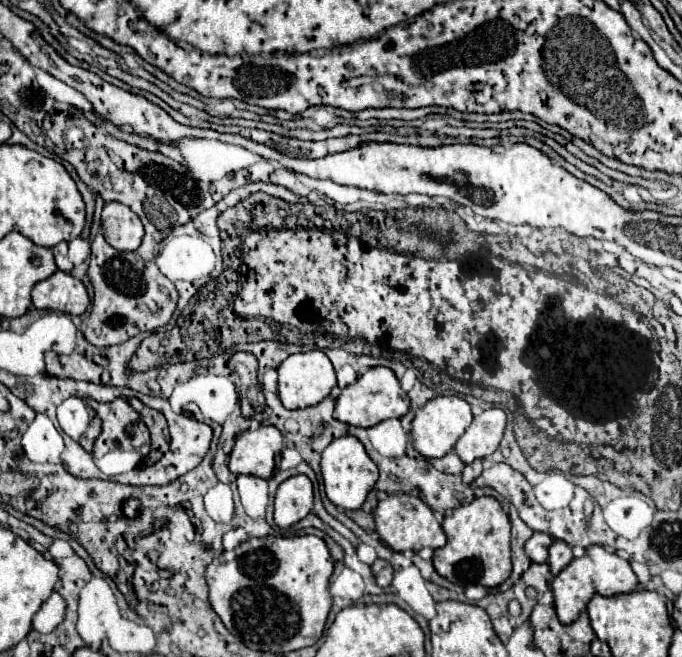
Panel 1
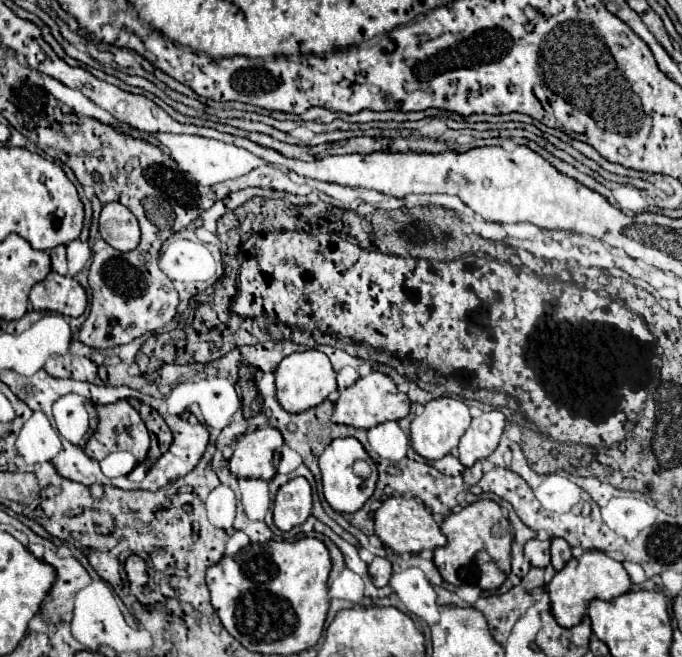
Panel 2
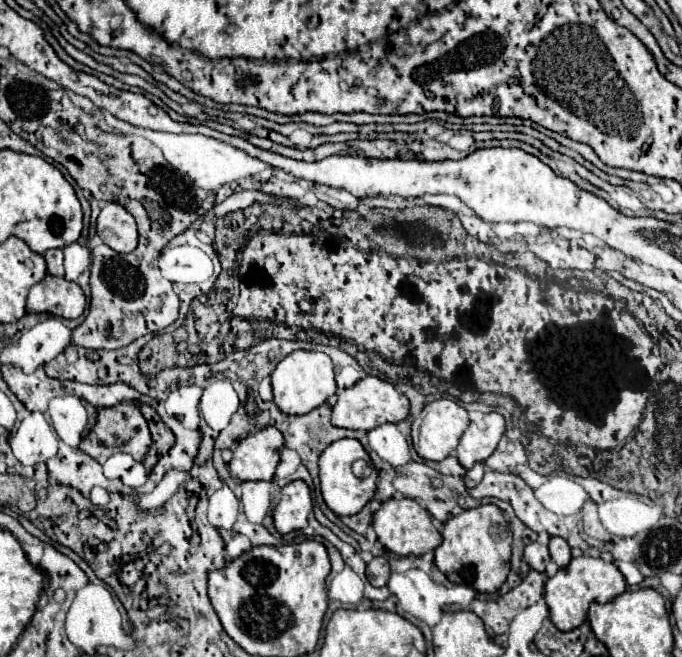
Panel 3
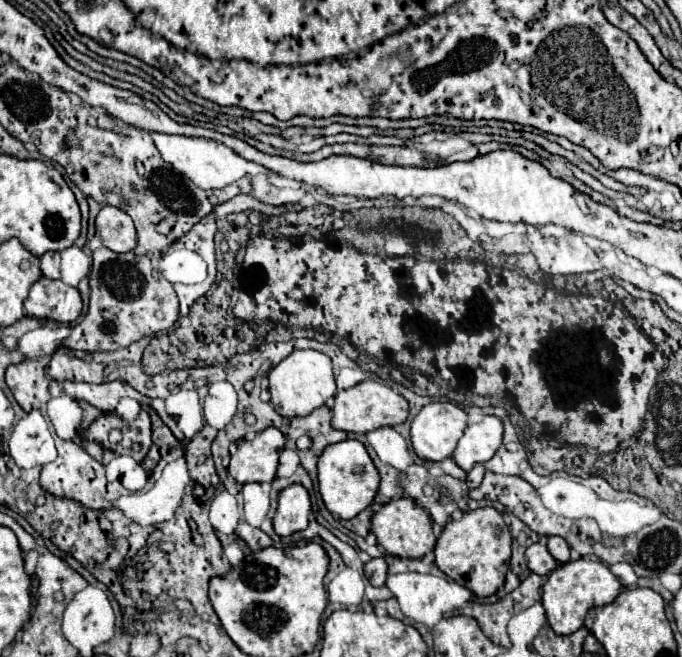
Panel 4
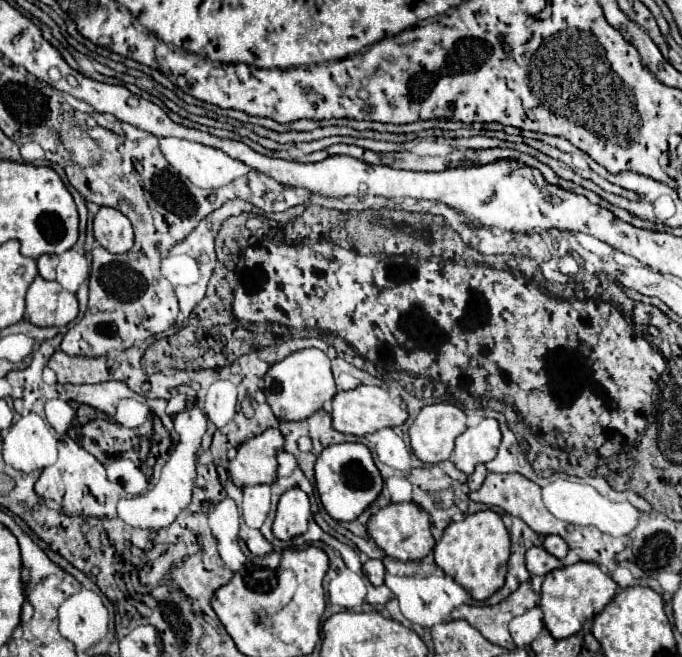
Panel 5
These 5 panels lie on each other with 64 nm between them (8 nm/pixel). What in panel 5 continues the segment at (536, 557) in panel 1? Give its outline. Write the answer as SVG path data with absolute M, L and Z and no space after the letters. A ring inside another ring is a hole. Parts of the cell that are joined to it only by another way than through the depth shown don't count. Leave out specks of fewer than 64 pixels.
M532 546L526 552L526 568L530 574L536 576L546 576L548 572L562 568L562 562L558 558L554 558L550 552L546 552L544 546Z

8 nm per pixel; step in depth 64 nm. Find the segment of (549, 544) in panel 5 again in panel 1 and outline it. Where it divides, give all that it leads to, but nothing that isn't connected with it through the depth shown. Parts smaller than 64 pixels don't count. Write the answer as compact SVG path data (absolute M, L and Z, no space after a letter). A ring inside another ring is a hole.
M554 540L554 544L550 546L550 558L548 558L548 564L550 564L550 572L556 576L562 568L566 568L572 560L572 548L568 544L564 544L562 540Z

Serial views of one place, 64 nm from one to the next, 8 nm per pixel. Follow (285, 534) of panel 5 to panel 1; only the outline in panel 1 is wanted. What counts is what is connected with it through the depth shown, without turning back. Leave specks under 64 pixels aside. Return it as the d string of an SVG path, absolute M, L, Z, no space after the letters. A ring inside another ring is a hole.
M304 474L286 478L274 496L274 522L280 528L288 528L302 520L314 504L312 482Z

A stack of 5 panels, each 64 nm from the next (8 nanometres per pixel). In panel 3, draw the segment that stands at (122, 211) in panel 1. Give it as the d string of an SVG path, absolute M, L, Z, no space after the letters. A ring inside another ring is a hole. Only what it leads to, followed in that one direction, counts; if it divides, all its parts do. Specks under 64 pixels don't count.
M110 202L98 216L98 236L112 250L126 254L138 246L138 228L134 216L120 204Z

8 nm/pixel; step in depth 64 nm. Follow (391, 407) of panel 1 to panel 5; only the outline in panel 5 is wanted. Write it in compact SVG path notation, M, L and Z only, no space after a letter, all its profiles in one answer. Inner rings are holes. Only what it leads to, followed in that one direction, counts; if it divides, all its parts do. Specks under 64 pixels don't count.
M358 386L348 392L338 392L334 396L334 408L332 408L332 426L338 432L354 434L354 436L366 436L380 428L394 428L404 424L408 418L406 404L400 396L392 396L386 388L380 386Z

